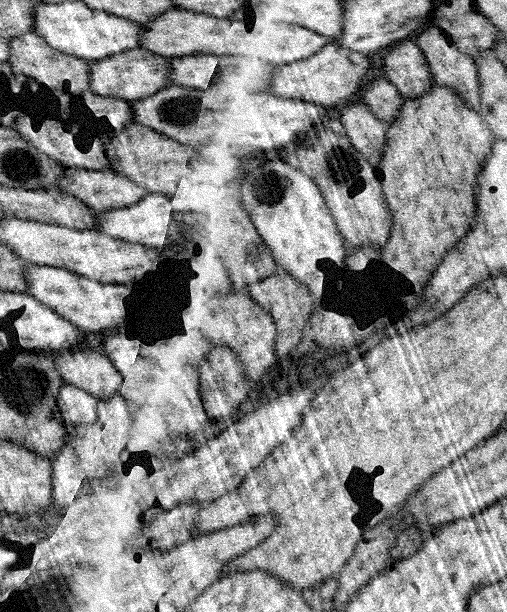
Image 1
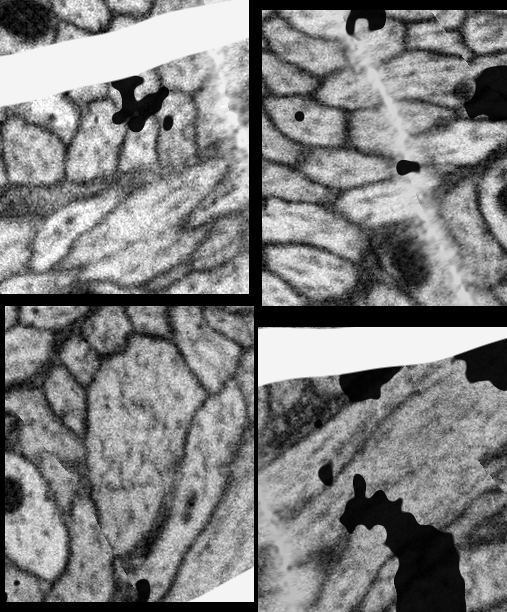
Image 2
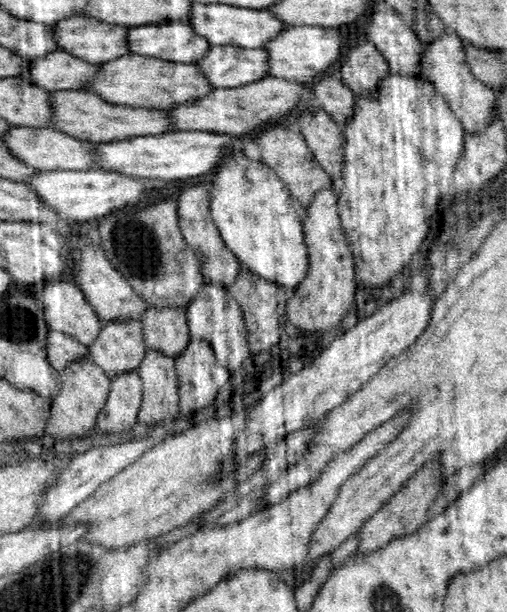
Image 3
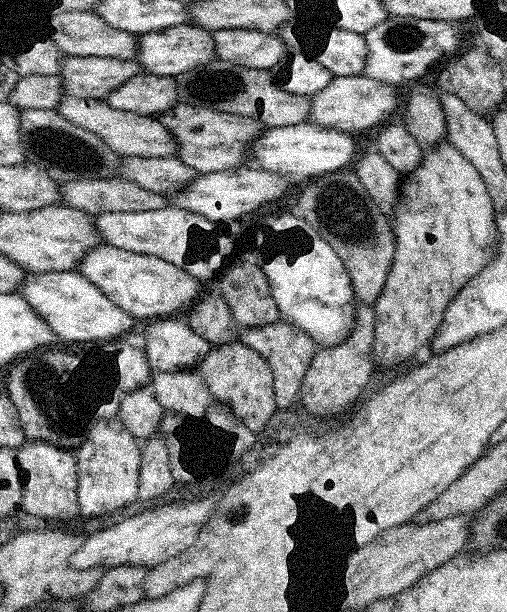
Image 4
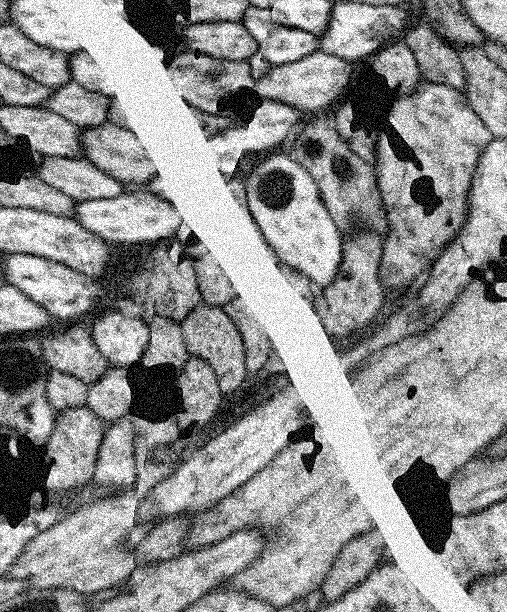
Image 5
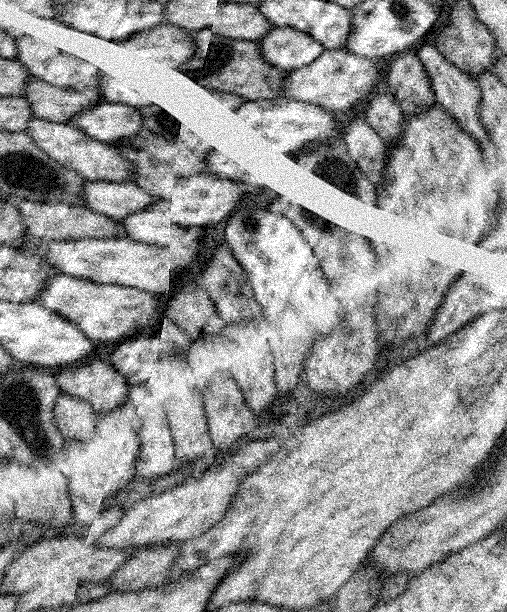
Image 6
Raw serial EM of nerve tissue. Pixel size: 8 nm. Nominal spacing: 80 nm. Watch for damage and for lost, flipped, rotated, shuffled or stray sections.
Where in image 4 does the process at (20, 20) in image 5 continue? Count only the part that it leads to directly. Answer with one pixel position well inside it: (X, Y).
(130, 10)

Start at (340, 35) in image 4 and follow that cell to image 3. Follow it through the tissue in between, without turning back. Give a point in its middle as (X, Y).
(219, 24)

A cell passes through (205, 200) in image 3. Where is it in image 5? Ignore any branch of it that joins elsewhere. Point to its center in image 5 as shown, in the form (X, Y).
(218, 281)

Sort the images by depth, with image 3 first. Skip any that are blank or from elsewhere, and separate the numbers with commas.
3, 2, 5, 1, 6, 4

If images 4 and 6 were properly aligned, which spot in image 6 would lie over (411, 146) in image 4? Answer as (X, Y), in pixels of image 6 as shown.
(410, 125)

